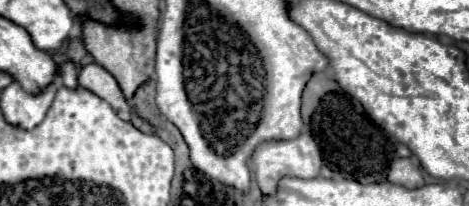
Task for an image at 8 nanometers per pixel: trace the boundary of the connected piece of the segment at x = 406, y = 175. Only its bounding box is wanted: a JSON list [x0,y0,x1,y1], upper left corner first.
[387,157,425,189]

